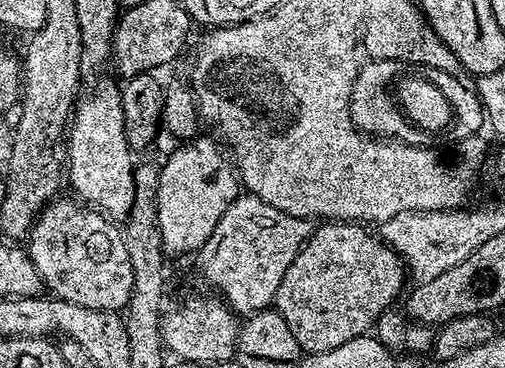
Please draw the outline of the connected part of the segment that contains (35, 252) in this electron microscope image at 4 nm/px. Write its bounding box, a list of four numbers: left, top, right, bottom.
[27,199,135,312]

